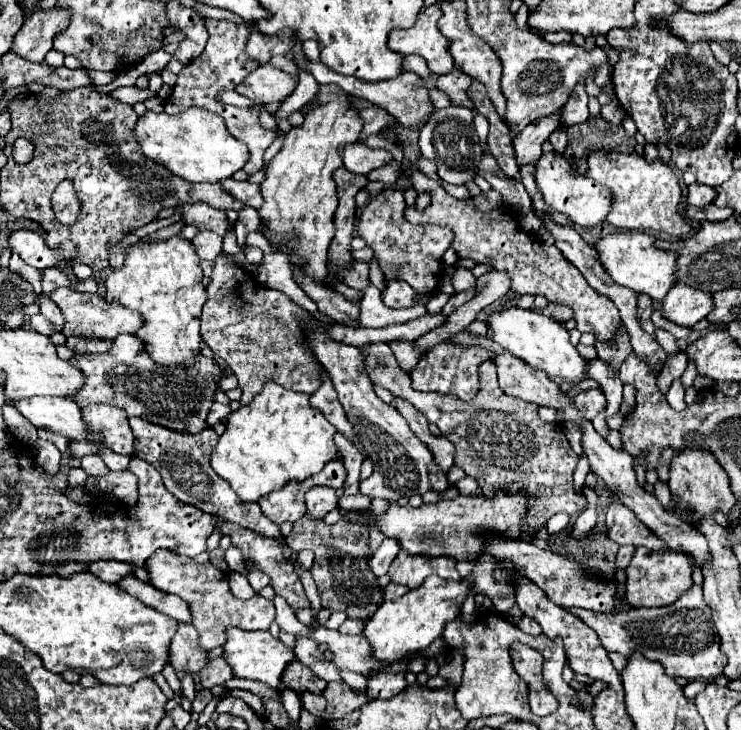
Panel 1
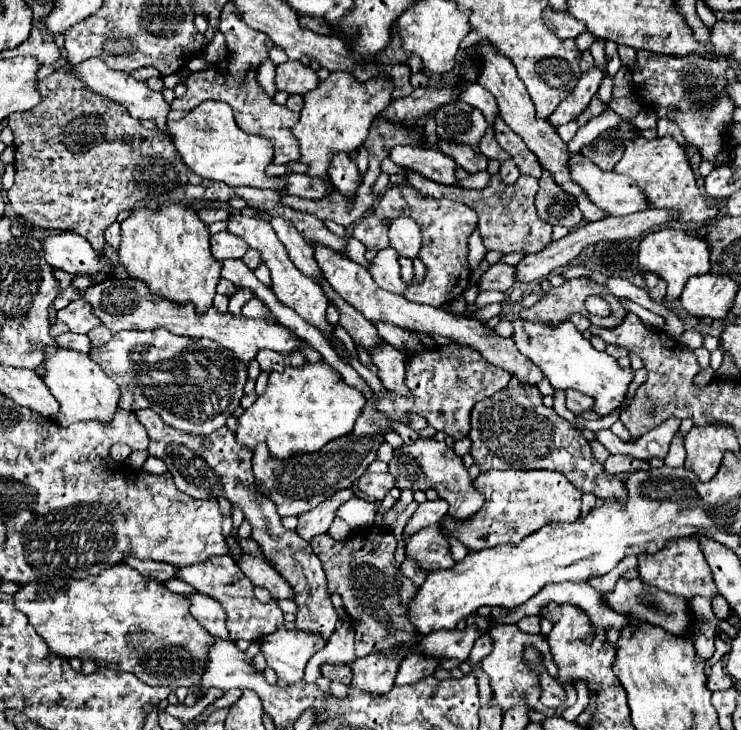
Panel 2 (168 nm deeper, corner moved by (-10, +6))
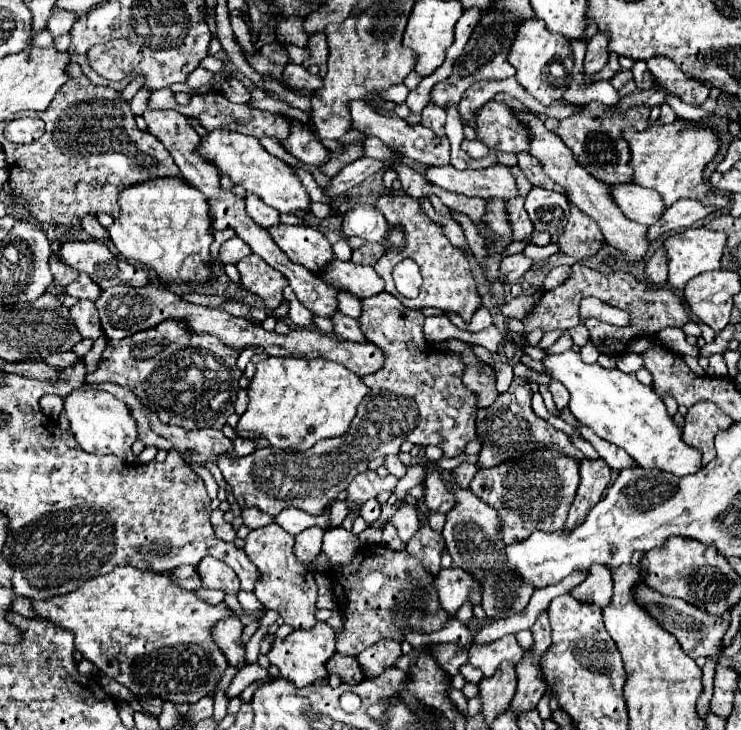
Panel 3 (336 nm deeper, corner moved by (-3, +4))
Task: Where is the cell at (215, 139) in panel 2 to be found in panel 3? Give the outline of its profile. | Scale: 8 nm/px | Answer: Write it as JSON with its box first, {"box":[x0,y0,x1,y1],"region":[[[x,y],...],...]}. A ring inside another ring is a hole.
{"box":[201,130,311,212],"region":[[[213,130],[207,138],[201,142],[201,154],[205,158],[211,158],[213,164],[219,168],[219,172],[227,172],[233,180],[233,184],[241,184],[247,192],[255,192],[261,196],[261,200],[275,208],[277,212],[309,212],[311,210],[311,198],[299,178],[295,176],[293,168],[289,168],[279,158],[271,156],[255,136],[239,134],[239,132],[227,132],[227,130]]]}

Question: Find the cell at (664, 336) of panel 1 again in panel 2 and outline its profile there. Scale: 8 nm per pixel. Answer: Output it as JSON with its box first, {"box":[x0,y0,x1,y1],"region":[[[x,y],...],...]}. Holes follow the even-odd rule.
{"box":[638,228,710,302],"region":[[[662,228],[658,232],[652,232],[652,234],[644,236],[644,240],[640,242],[640,248],[638,248],[638,266],[640,266],[640,272],[644,272],[644,274],[646,272],[654,272],[662,280],[666,280],[668,292],[666,292],[664,300],[666,302],[676,302],[690,276],[706,274],[710,270],[708,244],[704,240],[700,240],[700,238],[684,234],[682,230]]]}

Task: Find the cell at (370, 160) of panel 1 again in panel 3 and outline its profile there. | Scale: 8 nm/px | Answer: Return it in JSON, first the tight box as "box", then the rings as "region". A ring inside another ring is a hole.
{"box":[427,164,517,198],"region":[[[503,164],[485,170],[455,170],[453,166],[427,168],[427,180],[443,190],[461,192],[465,196],[481,198],[517,198],[517,182],[511,170]]]}

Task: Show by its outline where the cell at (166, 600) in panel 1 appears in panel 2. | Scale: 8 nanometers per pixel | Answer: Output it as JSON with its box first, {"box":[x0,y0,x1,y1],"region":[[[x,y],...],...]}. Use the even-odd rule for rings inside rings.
{"box":[188,592,228,638],"region":[[[192,592],[188,594],[190,600],[190,614],[212,634],[212,636],[220,636],[220,638],[228,638],[228,630],[226,630],[226,616],[224,616],[224,608],[220,608],[220,604],[216,604],[216,600],[212,600],[210,596],[204,596],[200,592]]]}

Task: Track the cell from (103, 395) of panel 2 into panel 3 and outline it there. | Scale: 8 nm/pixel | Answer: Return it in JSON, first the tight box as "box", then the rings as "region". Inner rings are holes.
{"box":[65,390,139,462],"region":[[[73,390],[65,398],[65,416],[71,424],[71,430],[75,434],[75,440],[79,446],[89,454],[113,454],[121,458],[123,462],[133,462],[131,446],[139,438],[137,436],[137,422],[133,420],[129,408],[123,400],[117,400],[111,394],[105,392],[93,392],[93,390]]]}

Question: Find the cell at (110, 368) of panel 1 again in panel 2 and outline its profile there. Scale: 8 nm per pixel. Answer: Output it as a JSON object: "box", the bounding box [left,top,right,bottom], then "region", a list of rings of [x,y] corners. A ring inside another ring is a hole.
{"box":[90,328,248,434],"region":[[[164,328],[156,330],[122,330],[114,334],[114,338],[100,346],[90,350],[92,360],[96,360],[102,370],[118,384],[120,388],[120,406],[124,410],[136,412],[142,408],[152,408],[164,422],[168,422],[172,428],[178,428],[188,434],[210,434],[226,424],[230,414],[238,408],[244,384],[248,380],[246,366],[228,352],[228,348],[214,344],[208,338],[192,340],[184,336],[176,336]]]}

